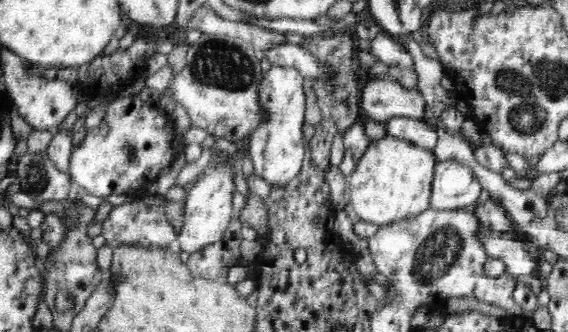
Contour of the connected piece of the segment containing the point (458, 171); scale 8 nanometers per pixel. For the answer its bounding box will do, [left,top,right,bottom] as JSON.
[429,161,482,210]

